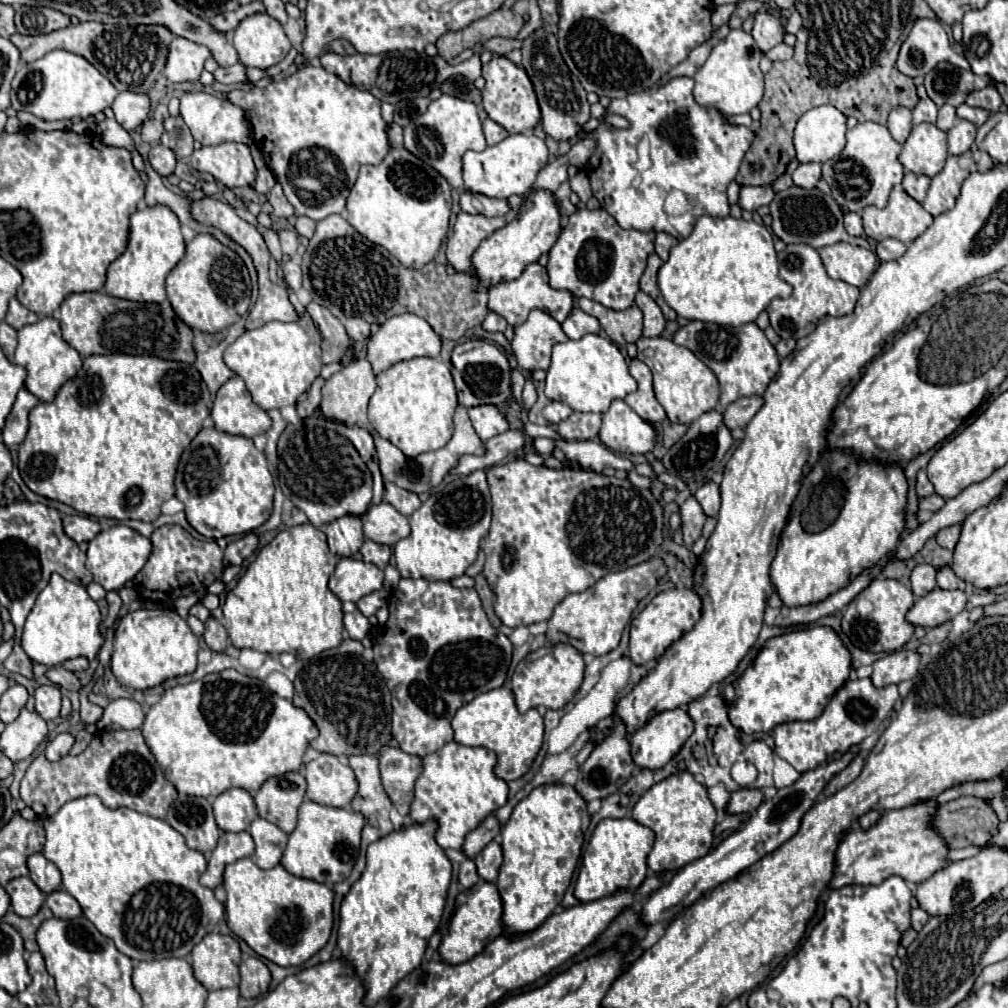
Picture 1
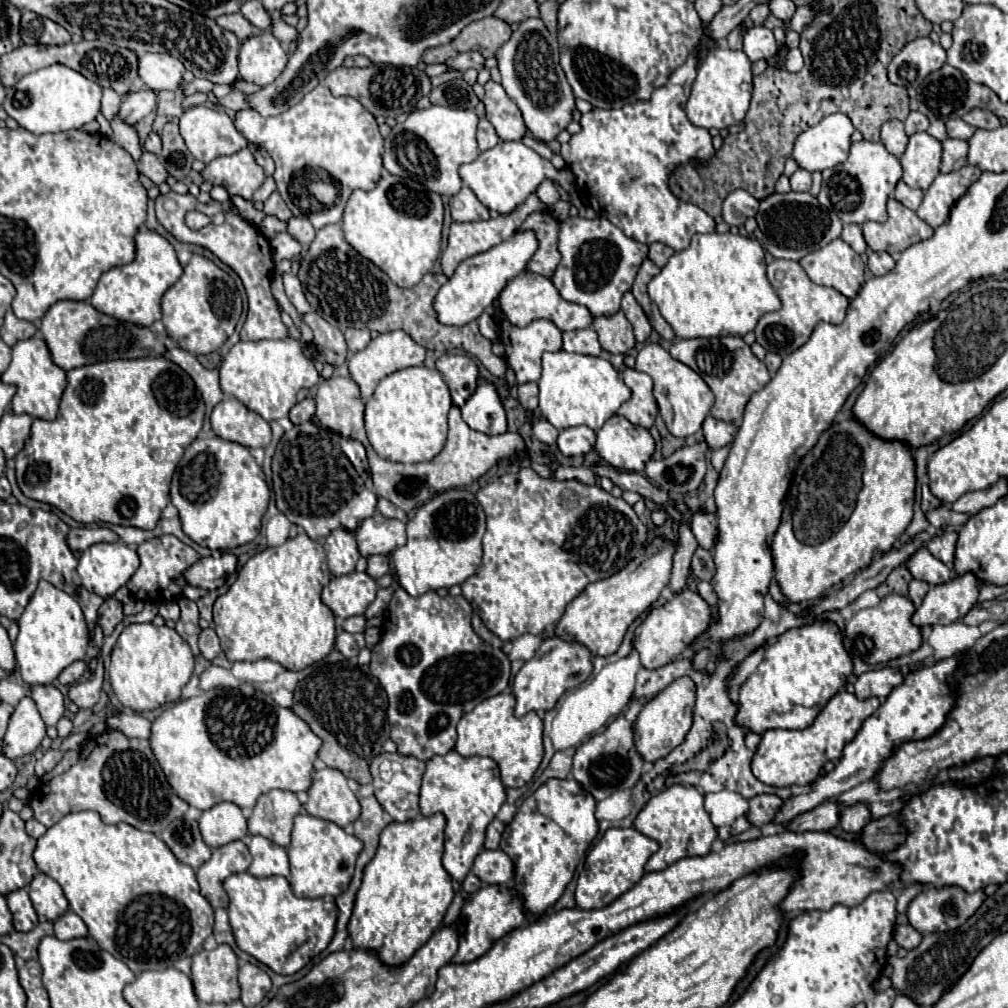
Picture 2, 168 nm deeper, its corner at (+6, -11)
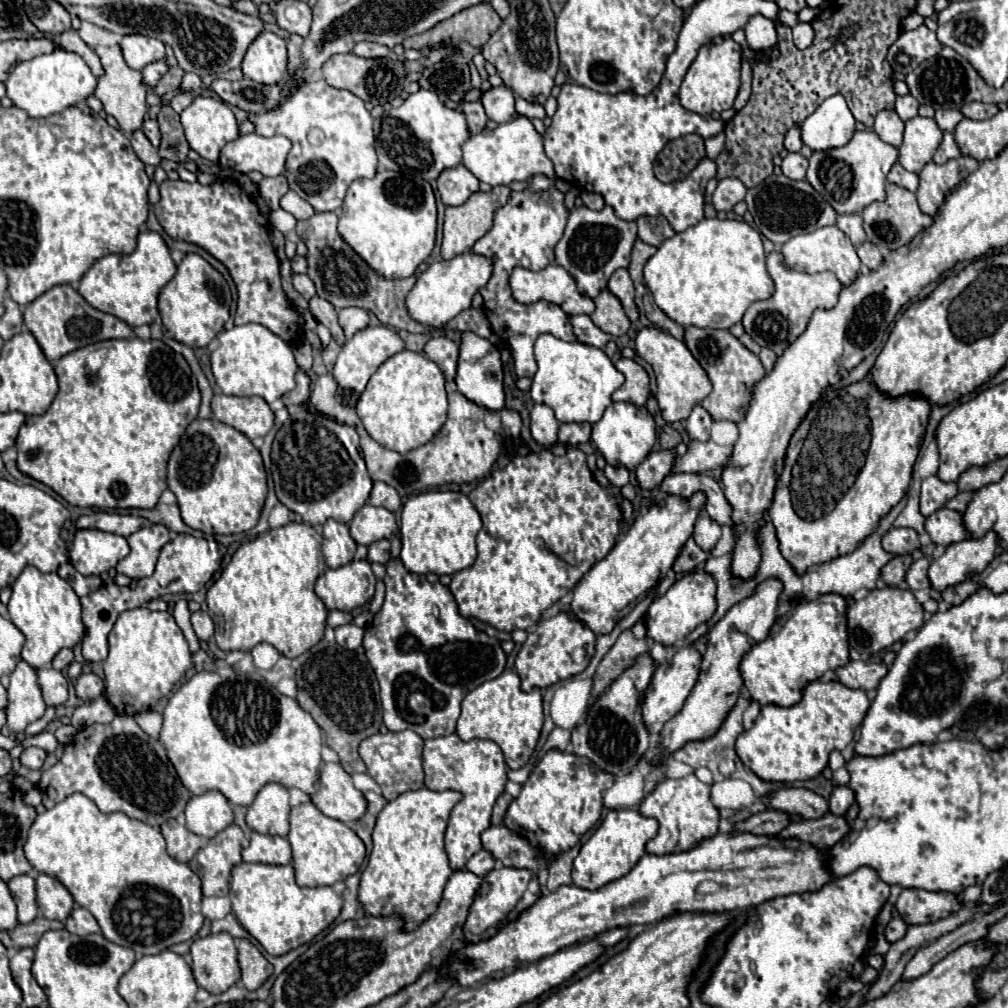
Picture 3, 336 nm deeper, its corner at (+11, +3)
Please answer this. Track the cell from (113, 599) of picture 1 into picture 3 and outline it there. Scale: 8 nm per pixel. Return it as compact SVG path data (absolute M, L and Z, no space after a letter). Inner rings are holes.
M60 650L60 652L54 656L54 660L52 660L52 668L56 668L56 670L64 670L72 660L74 660L72 650Z

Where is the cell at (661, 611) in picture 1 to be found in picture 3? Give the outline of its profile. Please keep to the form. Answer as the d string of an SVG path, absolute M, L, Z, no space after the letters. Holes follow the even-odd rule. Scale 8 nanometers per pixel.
M692 570L676 580L676 584L660 598L656 598L646 614L646 634L664 644L672 646L674 642L684 640L698 624L704 624L716 612L716 582L704 570Z

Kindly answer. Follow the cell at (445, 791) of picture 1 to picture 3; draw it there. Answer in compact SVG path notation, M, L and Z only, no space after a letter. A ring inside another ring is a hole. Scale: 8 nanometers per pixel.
M448 734L440 738L430 738L424 744L424 774L426 788L430 790L458 790L464 798L456 804L450 814L448 830L446 830L446 852L450 858L450 866L460 870L466 862L482 850L480 834L490 826L490 814L496 798L504 792L504 784L508 780L504 770L504 754L498 744L490 740L460 740L458 734Z

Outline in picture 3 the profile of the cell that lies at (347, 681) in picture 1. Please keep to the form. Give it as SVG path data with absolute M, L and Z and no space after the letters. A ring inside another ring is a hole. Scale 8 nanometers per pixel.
M328 646L316 652L302 668L296 670L298 704L310 712L322 730L326 730L326 744L338 752L340 764L346 772L366 772L366 764L358 754L360 742L376 734L382 726L380 688L368 658L360 652L346 652L338 646Z

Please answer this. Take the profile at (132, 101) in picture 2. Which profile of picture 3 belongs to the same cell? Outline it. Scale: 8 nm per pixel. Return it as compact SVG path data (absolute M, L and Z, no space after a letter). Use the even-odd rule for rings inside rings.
M162 58L162 60L158 60L158 62L152 62L152 64L148 64L144 70L142 70L142 76L144 76L144 84L146 86L154 86L164 74L168 72L168 64L166 64L166 60Z

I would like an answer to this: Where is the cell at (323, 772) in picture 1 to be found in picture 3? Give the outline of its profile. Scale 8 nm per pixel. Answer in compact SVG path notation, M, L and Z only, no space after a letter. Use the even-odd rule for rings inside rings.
M324 764L320 768L318 792L312 796L312 802L320 812L340 822L360 820L368 808L368 800L340 764Z

